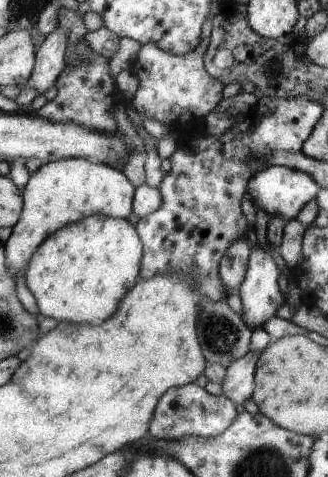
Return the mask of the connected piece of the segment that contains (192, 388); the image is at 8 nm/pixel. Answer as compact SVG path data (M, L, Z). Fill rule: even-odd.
M190 383L170 389L158 403L151 421L149 435L160 441L178 441L184 437L218 437L238 417L236 403L225 394L212 395L204 387Z

